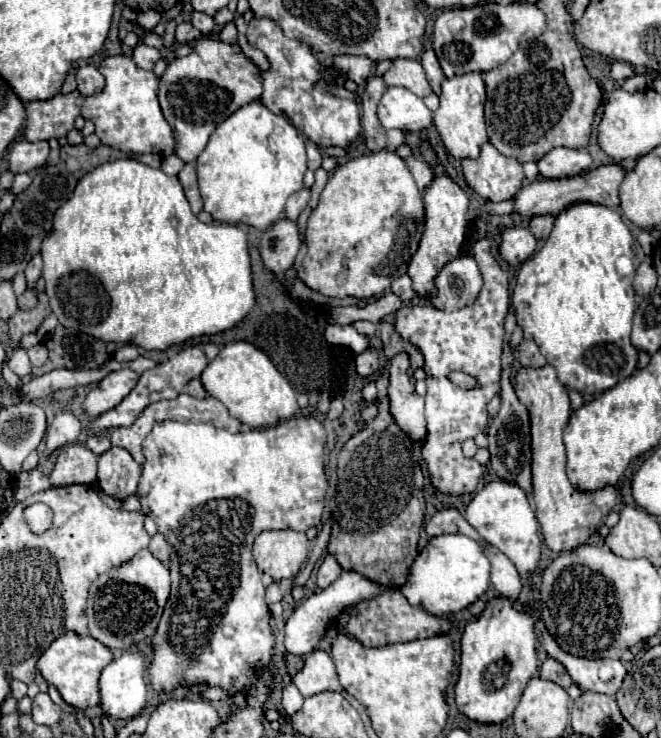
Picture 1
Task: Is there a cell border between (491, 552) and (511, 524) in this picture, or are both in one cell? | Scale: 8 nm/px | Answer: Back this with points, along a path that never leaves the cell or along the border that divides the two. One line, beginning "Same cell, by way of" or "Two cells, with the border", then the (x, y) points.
Two cells, with the border (489, 545), (495, 546), (506, 554), (524, 579), (524, 589), (520, 594), (522, 607)

